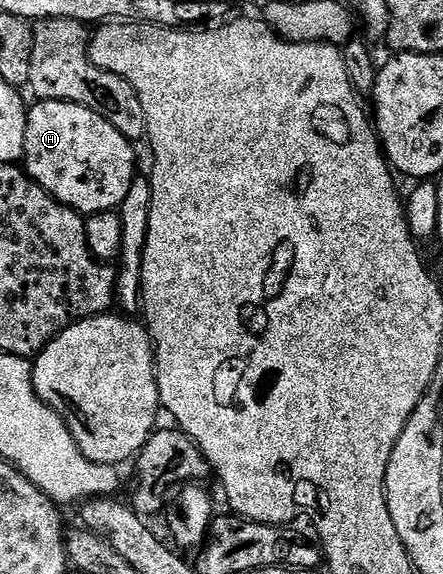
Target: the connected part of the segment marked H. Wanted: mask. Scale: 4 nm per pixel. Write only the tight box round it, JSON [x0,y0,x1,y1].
[23,101,138,215]

